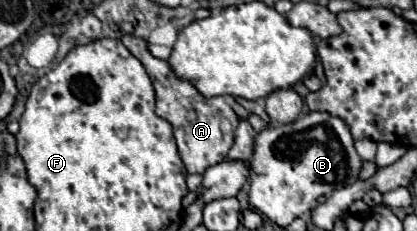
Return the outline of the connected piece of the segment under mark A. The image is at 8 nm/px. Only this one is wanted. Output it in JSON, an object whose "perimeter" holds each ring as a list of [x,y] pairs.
{"perimeter":[[[123,35],[121,41],[131,51],[131,55],[135,55],[147,69],[147,73],[153,81],[153,87],[155,87],[155,95],[157,95],[155,113],[171,123],[175,141],[179,147],[179,155],[181,155],[187,171],[189,173],[205,173],[207,167],[221,163],[227,157],[229,149],[233,147],[235,129],[239,125],[239,117],[235,115],[235,111],[231,109],[227,99],[201,95],[195,89],[195,85],[191,85],[187,79],[177,77],[173,67],[167,61],[153,57],[145,39],[139,39],[135,35]]]}

